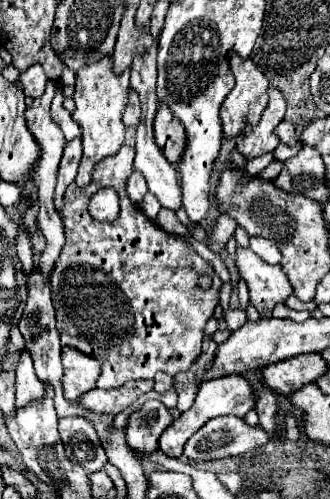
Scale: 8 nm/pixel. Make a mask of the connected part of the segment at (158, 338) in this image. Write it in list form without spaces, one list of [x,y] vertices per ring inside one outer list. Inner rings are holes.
[[[121,146],[121,150],[119,150],[115,156],[109,156],[107,160],[101,160],[101,162],[95,166],[93,182],[91,182],[85,190],[79,190],[75,184],[71,184],[71,186],[67,188],[67,192],[65,192],[65,196],[63,196],[63,202],[65,202],[65,204],[63,204],[63,210],[61,210],[67,242],[65,242],[65,246],[63,246],[63,252],[59,254],[59,260],[55,262],[53,274],[51,274],[51,292],[53,292],[53,306],[57,308],[57,330],[59,330],[59,334],[61,334],[61,346],[71,346],[71,348],[77,348],[77,350],[81,350],[81,352],[85,352],[85,354],[97,358],[97,360],[101,362],[101,374],[99,374],[99,380],[97,380],[97,388],[107,388],[107,390],[109,390],[109,388],[119,388],[119,386],[123,386],[123,384],[129,382],[129,380],[139,380],[139,378],[153,380],[153,376],[155,376],[159,370],[165,372],[165,374],[169,374],[169,376],[177,376],[177,374],[181,374],[181,372],[187,372],[187,370],[191,368],[191,364],[199,358],[199,352],[201,352],[201,338],[203,338],[203,334],[205,334],[205,324],[207,324],[209,316],[213,314],[213,310],[215,310],[215,306],[217,306],[217,302],[219,302],[219,286],[221,286],[221,280],[219,280],[219,276],[215,274],[213,266],[211,266],[209,262],[205,262],[205,260],[195,252],[195,248],[193,248],[189,242],[185,242],[183,238],[171,236],[171,234],[167,234],[165,230],[161,230],[151,218],[147,218],[147,216],[143,214],[143,210],[141,210],[137,204],[133,204],[133,202],[127,198],[125,182],[127,182],[129,174],[133,172],[133,156],[135,156],[135,150],[133,150],[133,148]],[[107,186],[113,188],[113,190],[119,194],[119,200],[121,200],[121,212],[119,212],[119,218],[117,218],[115,222],[99,222],[99,220],[95,220],[95,218],[89,214],[89,210],[87,210],[89,198],[91,198],[97,190],[107,188]],[[203,274],[211,276],[211,280],[213,280],[211,288],[207,288],[207,290],[203,290],[203,288],[199,286],[199,278],[201,278]]]

